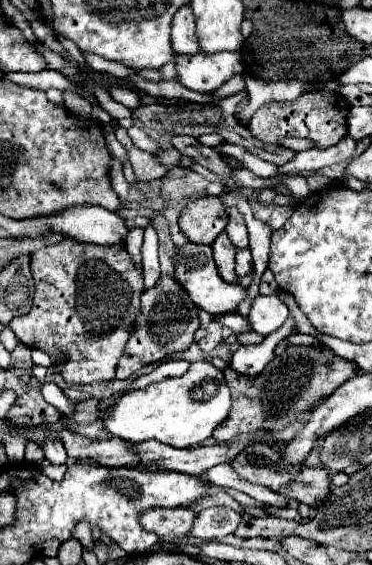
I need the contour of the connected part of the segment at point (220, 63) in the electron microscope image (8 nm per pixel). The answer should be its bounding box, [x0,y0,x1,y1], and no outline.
[174,52,244,92]

